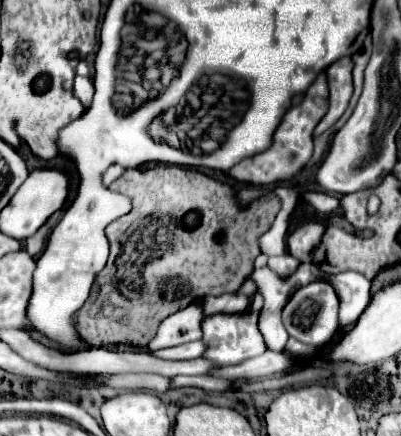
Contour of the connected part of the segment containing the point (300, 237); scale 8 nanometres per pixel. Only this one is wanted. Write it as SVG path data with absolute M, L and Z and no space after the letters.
M304 220L287 239L289 253L295 259L299 259L301 263L311 261L311 253L319 245L323 231L325 231L325 227L321 223L314 220Z

